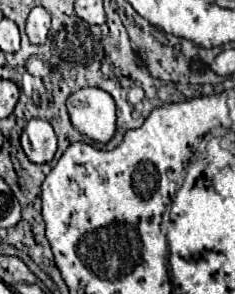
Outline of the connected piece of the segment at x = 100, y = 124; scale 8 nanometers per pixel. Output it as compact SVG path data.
M81 88L67 100L71 124L97 144L107 144L115 134L115 102L99 88Z

